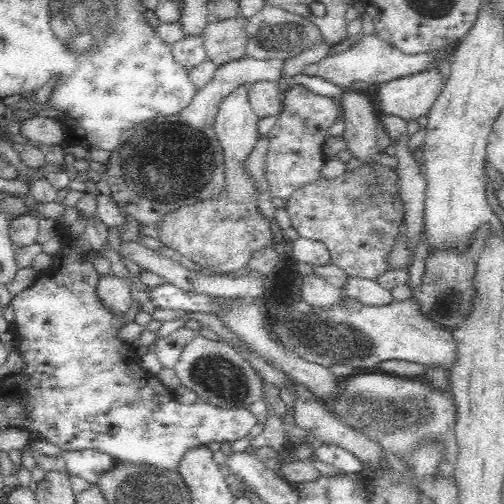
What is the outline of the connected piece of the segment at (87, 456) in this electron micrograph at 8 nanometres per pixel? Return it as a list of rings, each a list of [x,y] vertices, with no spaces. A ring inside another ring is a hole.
[[[82,449],[78,452],[64,452],[64,461],[68,473],[80,476],[83,480],[98,484],[116,462],[108,454],[96,449]]]

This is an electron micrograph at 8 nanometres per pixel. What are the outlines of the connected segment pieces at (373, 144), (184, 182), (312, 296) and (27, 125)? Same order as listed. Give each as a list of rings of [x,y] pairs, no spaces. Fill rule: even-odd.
[[[345,89],[338,101],[344,111],[345,124],[340,136],[346,141],[348,152],[363,165],[375,164],[372,156],[380,154],[376,130],[378,118],[370,98],[360,90]]]
[[[250,57],[222,64],[212,80],[196,91],[191,103],[178,114],[159,116],[135,124],[124,131],[115,149],[107,160],[106,169],[100,178],[106,180],[112,191],[112,199],[122,213],[130,215],[139,223],[157,223],[166,212],[172,212],[184,205],[192,205],[206,198],[214,198],[224,189],[224,155],[214,130],[214,120],[221,101],[240,86],[260,81],[278,81],[287,62],[280,58],[256,60]]]
[[[315,273],[302,278],[300,294],[309,307],[321,308],[322,310],[332,308],[334,301],[341,300],[344,297],[338,287],[328,284],[327,280],[316,276]]]
[[[36,116],[26,119],[20,126],[19,126],[21,135],[24,138],[29,140],[29,144],[46,144],[46,145],[60,145],[63,142],[64,138],[64,127],[60,124],[58,119],[49,118],[49,117],[42,117]]]

